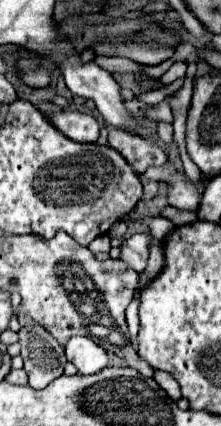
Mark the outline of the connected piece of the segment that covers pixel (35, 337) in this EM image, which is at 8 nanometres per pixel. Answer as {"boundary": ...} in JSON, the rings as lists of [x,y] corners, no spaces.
{"boundary":[[[22,326],[18,336],[28,384],[34,390],[42,390],[54,378],[62,376],[66,364],[64,346],[50,332],[46,332],[44,326]]]}

